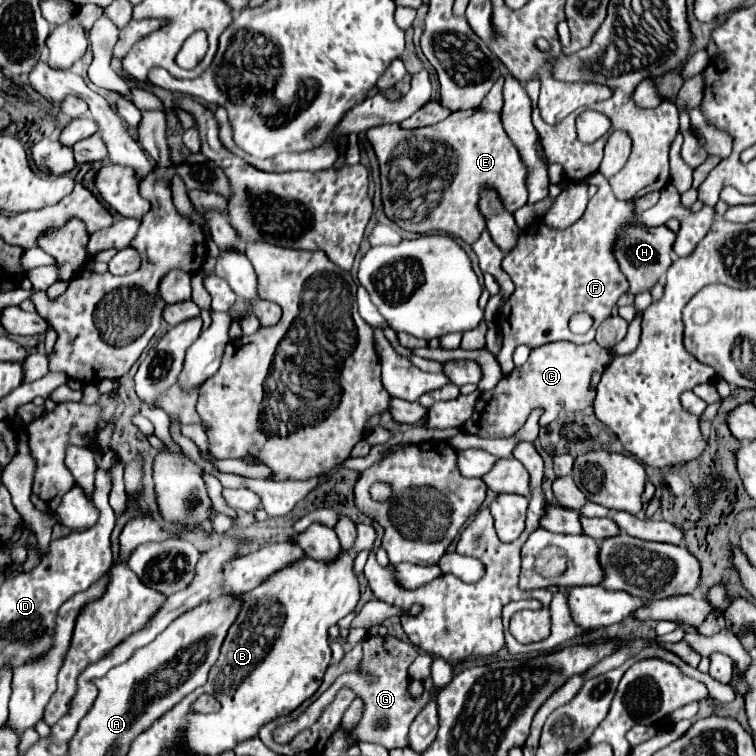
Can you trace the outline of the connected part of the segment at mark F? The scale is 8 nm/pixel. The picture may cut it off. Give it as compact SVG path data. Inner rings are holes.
M594 172L592 178L594 180L590 184L598 184L598 192L590 198L588 208L578 222L574 222L566 230L554 230L534 224L520 234L516 248L502 260L502 268L516 286L496 320L502 334L502 346L496 354L496 360L500 362L504 374L510 373L515 367L512 352L518 344L536 348L556 340L568 340L576 344L594 340L598 324L610 316L620 294L628 290L628 282L612 256L612 244L616 240L616 234L622 229L629 224L660 226L670 218L676 218L680 222L680 230L676 234L674 252L678 256L688 256L714 222L714 208L706 206L700 212L684 208L680 204L678 190L672 184L662 190L658 204L644 214L637 215L632 202L620 202L614 198L608 180L604 180L604 174ZM578 312L586 312L594 318L594 324L586 334L572 334L568 328L570 318Z

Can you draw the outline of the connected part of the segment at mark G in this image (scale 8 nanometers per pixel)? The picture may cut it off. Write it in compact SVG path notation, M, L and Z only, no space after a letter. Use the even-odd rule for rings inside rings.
M370 636L362 642L364 646L364 656L362 656L362 662L360 662L360 668L362 673L372 674L375 680L368 681L365 677L361 676L361 673L356 670L356 672L344 672L344 674L338 676L334 680L334 684L318 698L314 700L300 716L300 718L294 718L282 726L278 726L272 736L278 744L288 744L298 732L300 732L300 726L302 730L310 728L322 708L326 704L332 702L332 698L336 696L336 692L342 688L342 686L350 686L352 690L361 697L364 703L364 716L360 720L360 724L354 728L354 742L374 742L374 744L380 744L384 748L404 748L408 742L406 742L406 736L408 736L408 728L412 724L412 720L416 718L416 714L424 708L424 704L432 698L430 692L424 692L418 700L412 700L408 694L406 694L406 686L408 686L408 666L412 664L412 660L418 656L418 648L412 646L410 642L402 642L402 640L396 640L392 636ZM386 720L386 728L380 726L380 722Z

